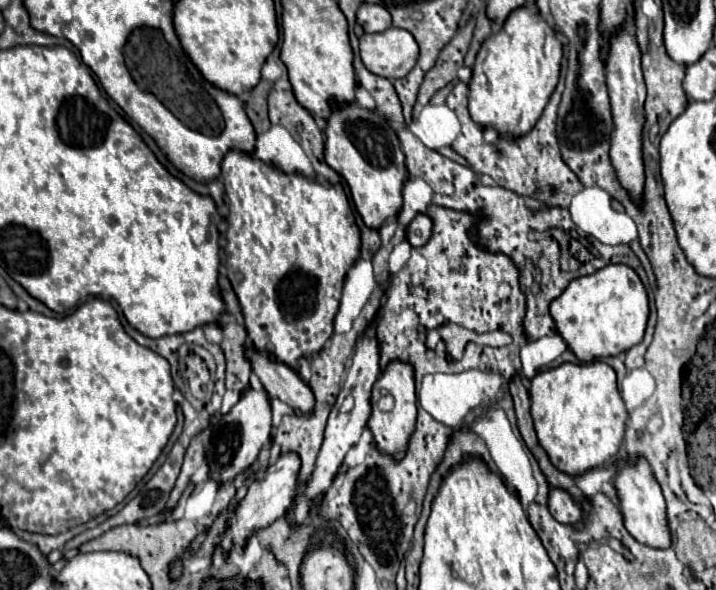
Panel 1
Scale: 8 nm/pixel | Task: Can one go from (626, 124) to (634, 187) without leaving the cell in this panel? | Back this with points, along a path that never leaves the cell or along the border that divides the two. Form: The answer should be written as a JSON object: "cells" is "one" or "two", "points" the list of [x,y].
{"cells":"one","points":[[637,185]]}

